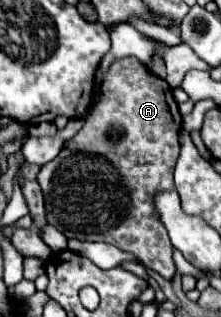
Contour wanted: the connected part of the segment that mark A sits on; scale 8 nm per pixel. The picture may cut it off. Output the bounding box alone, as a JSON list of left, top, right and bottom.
[37,57,181,281]

